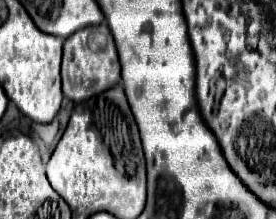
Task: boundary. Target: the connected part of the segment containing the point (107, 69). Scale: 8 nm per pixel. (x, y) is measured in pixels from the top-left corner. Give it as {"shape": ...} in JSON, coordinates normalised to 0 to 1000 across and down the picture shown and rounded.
{"shape":[[[388,110],[315,119],[301,137],[279,137],[264,164],[236,183],[221,356],[228,356],[228,429],[264,466],[301,466],[431,384],[438,301],[431,301],[431,256],[424,256],[424,219],[409,192],[409,155],[395,146]]]}

